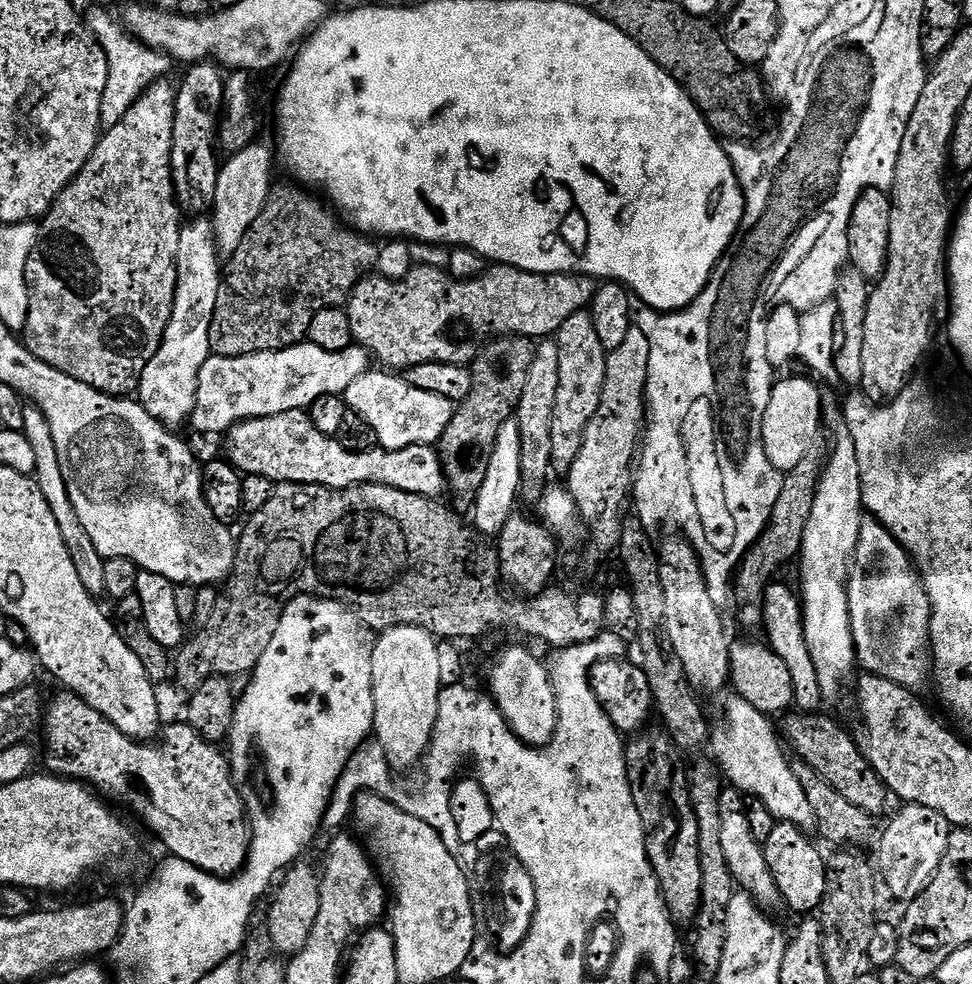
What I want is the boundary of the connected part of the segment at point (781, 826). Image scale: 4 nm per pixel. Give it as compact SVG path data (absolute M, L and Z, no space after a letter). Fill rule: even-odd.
M779 821L770 836L763 842L766 864L778 883L784 904L787 908L800 913L798 914L800 916L819 909L826 888L825 855L820 854L817 846L807 836L809 835L803 829L792 823Z

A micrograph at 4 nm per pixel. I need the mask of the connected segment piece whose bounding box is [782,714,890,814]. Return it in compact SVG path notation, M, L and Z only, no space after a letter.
M825 714L792 715L783 717L785 720L782 736L787 747L792 747L799 759L806 761L827 784L834 786L834 790L838 790L838 794L842 794L846 802L854 802L854 806L869 814L882 811L884 803L890 800L890 793L880 780L880 775L868 763L868 757L864 755L861 745L852 741L851 734L842 725L835 724L830 717L824 716Z

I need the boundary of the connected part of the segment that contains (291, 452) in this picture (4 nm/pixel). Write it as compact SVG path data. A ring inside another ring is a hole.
M290 410L273 416L255 416L253 420L243 420L232 425L227 433L228 452L233 464L241 473L261 476L273 482L288 481L296 484L320 484L328 488L350 488L355 484L381 484L398 490L406 490L419 496L443 497L446 492L444 468L440 464L439 451L431 444L411 444L402 450L385 450L379 446L365 452L351 452L339 440L322 434L314 426L311 415L304 410Z

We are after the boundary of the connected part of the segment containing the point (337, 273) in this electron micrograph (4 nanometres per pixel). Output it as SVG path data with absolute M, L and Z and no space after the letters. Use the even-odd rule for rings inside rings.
M288 184L281 188L280 185L273 187L262 214L254 218L254 226L250 226L250 230L246 230L246 238L242 238L242 246L234 250L223 269L218 306L210 326L210 346L217 356L277 352L305 343L314 314L318 314L318 310L347 305L358 282L376 272L380 244L342 222L319 195L303 187L295 187Z

